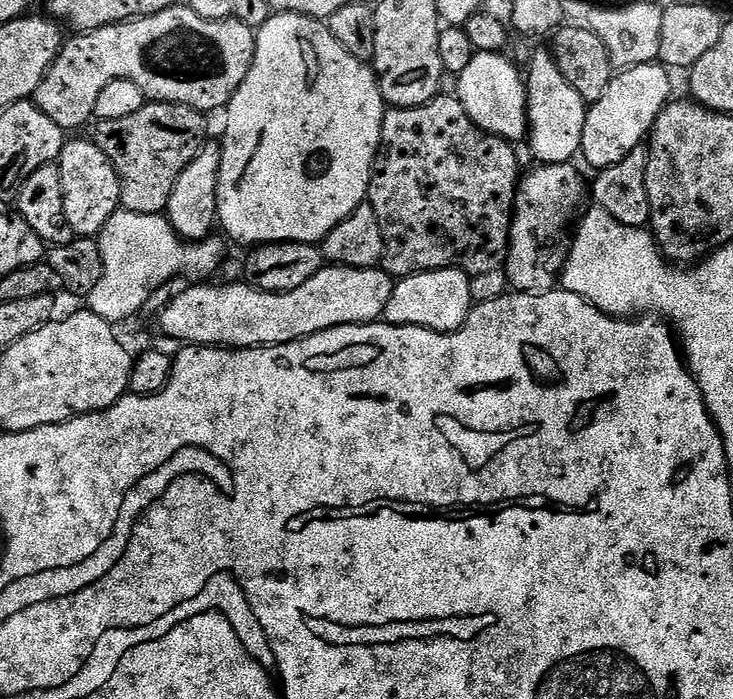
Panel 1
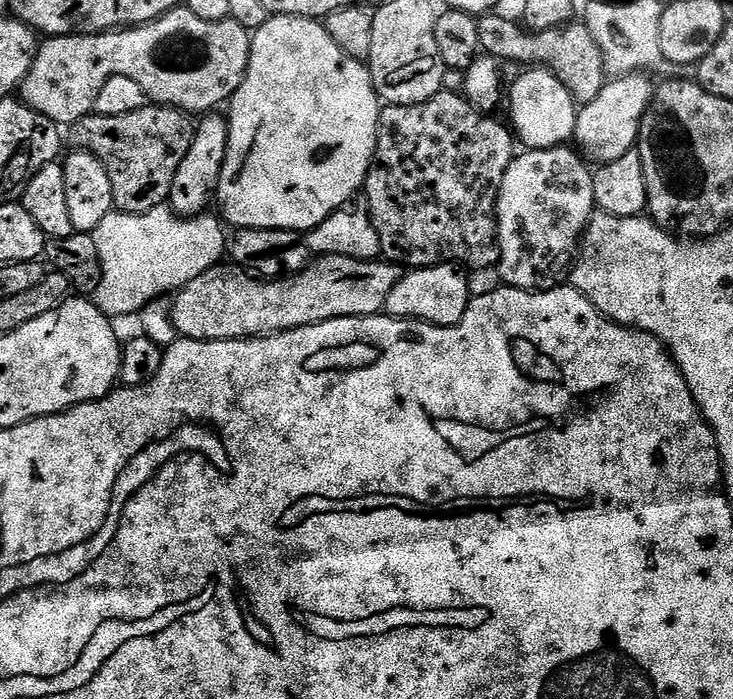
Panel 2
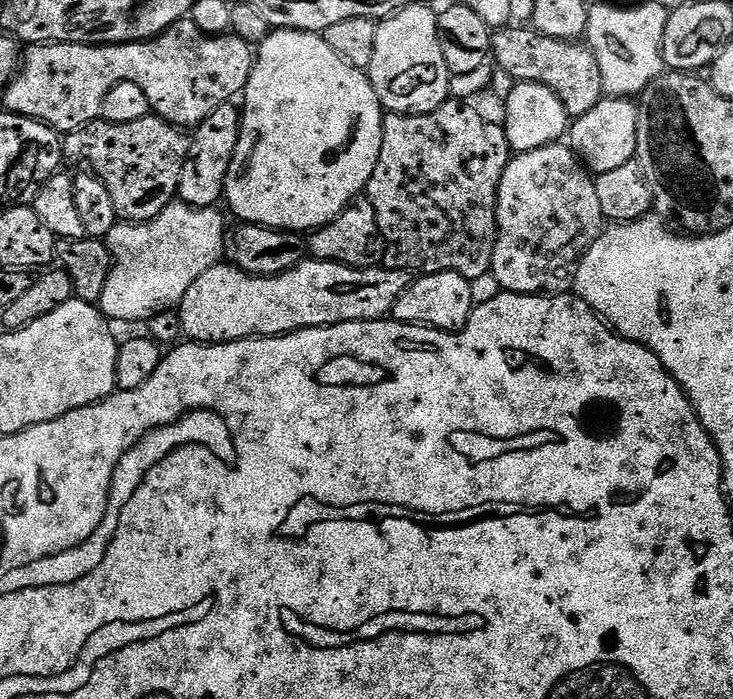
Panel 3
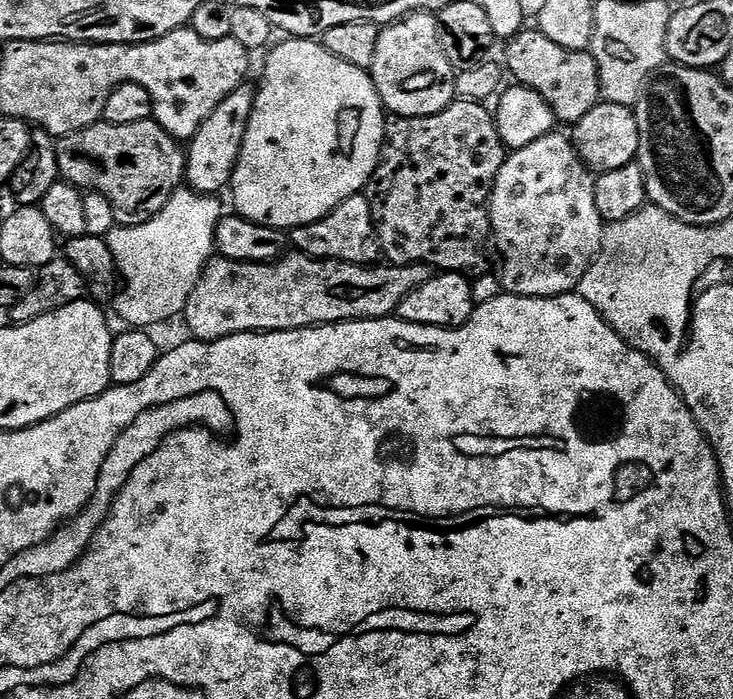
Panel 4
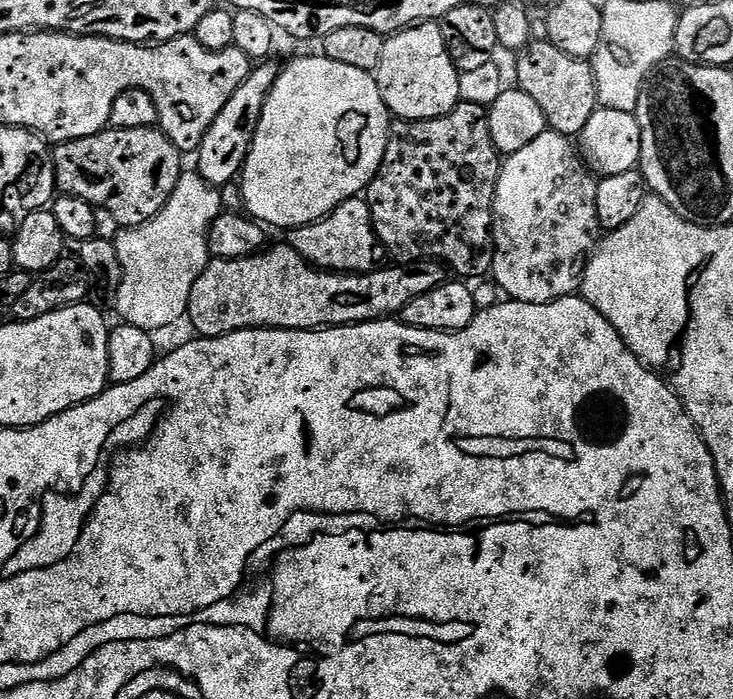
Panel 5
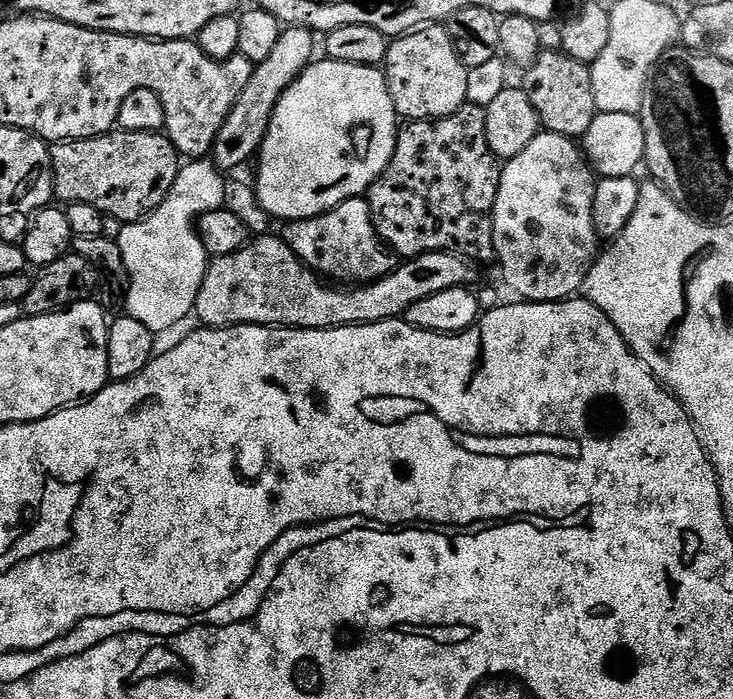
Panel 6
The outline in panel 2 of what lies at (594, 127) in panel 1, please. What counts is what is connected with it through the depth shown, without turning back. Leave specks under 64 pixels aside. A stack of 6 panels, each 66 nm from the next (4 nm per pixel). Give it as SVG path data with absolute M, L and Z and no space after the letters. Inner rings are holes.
M633 74L609 79L604 85L602 94L598 94L594 102L583 105L577 111L574 140L575 143L580 143L579 151L589 161L596 160L597 165L609 164L637 147L640 123L650 106L654 91L654 84L646 77L644 74Z

